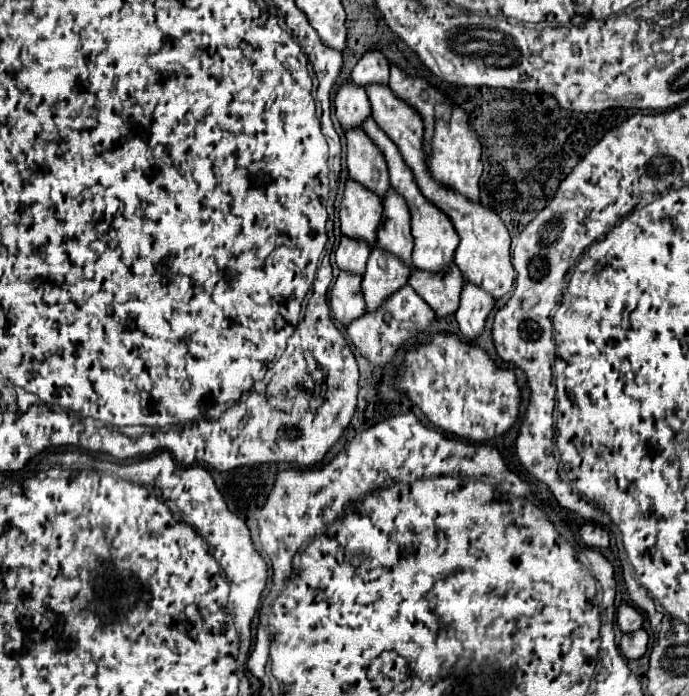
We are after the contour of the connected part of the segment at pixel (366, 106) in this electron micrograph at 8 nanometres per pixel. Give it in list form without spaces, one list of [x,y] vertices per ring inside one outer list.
[[[350,82],[340,86],[334,106],[336,106],[336,118],[340,120],[344,130],[360,128],[364,124],[364,120],[372,114],[366,90],[354,88],[354,84],[350,84]]]

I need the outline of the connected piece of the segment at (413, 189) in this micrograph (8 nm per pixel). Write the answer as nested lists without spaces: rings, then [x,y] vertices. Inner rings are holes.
[[[366,120],[364,128],[362,128],[368,138],[380,148],[380,152],[386,158],[388,164],[388,174],[390,174],[390,186],[404,196],[408,208],[410,208],[410,216],[412,216],[412,236],[414,236],[414,264],[420,270],[426,272],[444,272],[446,268],[450,268],[454,264],[454,252],[458,248],[458,234],[454,232],[454,226],[450,224],[450,220],[446,220],[446,216],[442,216],[442,212],[438,212],[438,208],[434,208],[432,204],[426,204],[426,200],[422,200],[422,192],[418,192],[418,186],[414,184],[414,176],[410,176],[410,170],[402,164],[402,156],[398,156],[398,148],[394,148],[394,144],[390,144],[390,140],[386,140],[386,136],[382,136],[382,130],[374,124],[374,120]]]

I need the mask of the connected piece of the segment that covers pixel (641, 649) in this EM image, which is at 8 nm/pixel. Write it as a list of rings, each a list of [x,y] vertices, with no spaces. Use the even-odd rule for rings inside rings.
[[[638,630],[634,634],[624,634],[620,640],[620,652],[626,660],[638,660],[646,654],[648,634],[646,630]]]

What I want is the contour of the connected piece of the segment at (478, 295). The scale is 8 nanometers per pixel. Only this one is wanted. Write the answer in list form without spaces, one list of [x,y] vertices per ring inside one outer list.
[[[464,284],[460,296],[460,308],[456,312],[460,336],[470,342],[478,340],[492,308],[494,308],[492,296],[486,296],[486,292],[482,292],[480,288]]]

